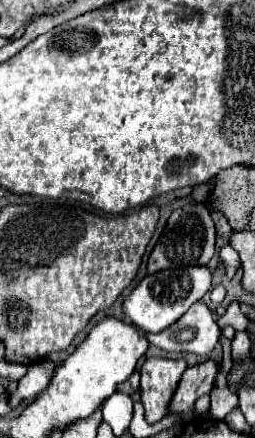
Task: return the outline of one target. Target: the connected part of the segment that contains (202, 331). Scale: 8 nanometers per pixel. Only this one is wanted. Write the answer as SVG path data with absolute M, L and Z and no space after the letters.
M201 300L195 302L173 326L169 326L169 330L147 334L147 340L167 352L193 352L205 356L213 350L219 336L221 330L209 306Z

